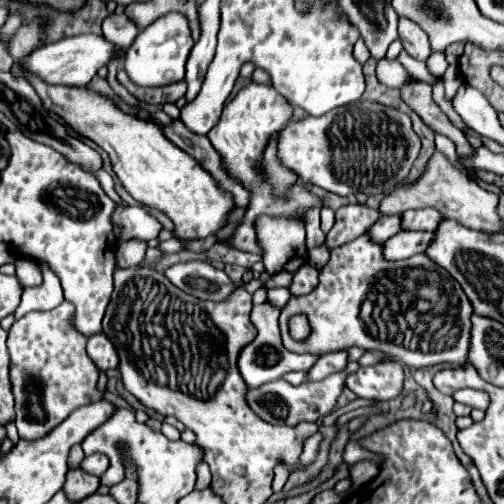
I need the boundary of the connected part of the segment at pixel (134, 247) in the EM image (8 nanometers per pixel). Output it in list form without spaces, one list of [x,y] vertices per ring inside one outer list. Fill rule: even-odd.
[[[120,242],[116,248],[116,262],[120,268],[130,268],[130,266],[138,266],[144,260],[144,252],[146,252],[146,242]]]

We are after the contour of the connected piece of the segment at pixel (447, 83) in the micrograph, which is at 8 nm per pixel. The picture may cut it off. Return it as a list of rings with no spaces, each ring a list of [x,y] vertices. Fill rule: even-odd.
[[[448,66],[448,70],[444,72],[444,88],[446,88],[446,98],[452,100],[452,96],[456,94],[456,90],[460,88],[462,84],[462,74],[460,74],[460,68],[458,66]]]

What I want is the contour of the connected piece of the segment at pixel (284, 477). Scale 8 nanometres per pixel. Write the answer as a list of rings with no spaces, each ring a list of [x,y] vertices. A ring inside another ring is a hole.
[[[278,463],[274,468],[274,479],[272,482],[273,492],[279,492],[283,489],[288,480],[290,468],[283,463]]]

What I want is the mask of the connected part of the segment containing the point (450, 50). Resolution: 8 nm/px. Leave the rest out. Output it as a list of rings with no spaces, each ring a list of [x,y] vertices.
[[[457,42],[448,46],[444,53],[449,64],[456,64],[463,54],[465,42]]]

